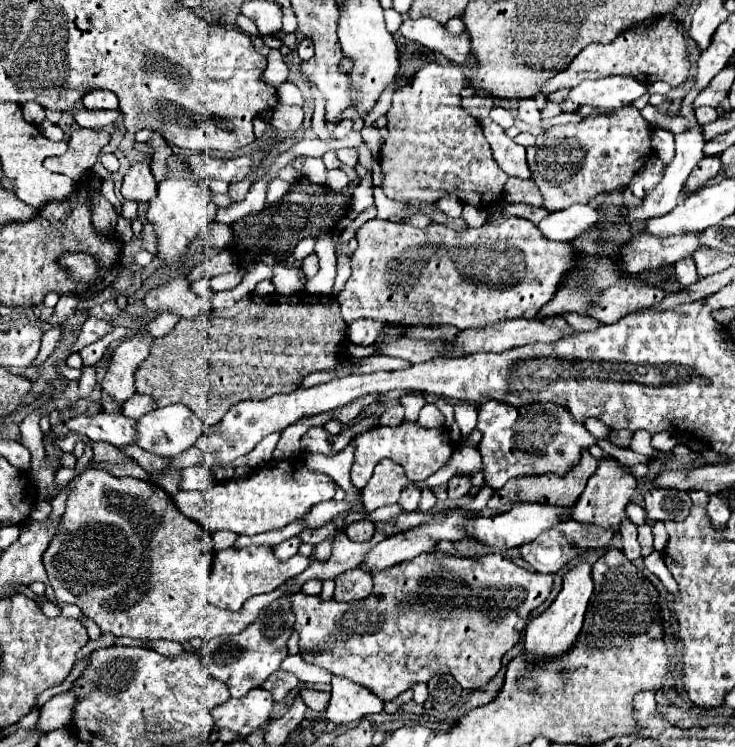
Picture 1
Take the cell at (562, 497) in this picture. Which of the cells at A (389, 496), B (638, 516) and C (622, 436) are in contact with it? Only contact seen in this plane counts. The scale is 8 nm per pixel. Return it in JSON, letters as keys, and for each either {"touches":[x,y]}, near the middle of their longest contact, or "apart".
{"A":"apart","B":"apart","C":"apart"}

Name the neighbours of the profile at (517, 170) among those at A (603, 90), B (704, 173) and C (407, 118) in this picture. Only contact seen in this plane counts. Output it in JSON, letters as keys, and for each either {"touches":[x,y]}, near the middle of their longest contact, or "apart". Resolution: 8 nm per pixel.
{"A":"apart","B":"apart","C":{"touches":[491,151]}}

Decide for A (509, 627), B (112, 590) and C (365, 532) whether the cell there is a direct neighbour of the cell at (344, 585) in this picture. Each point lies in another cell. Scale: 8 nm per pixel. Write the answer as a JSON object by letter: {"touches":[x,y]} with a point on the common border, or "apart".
{"A":{"touches":[359,599]},"B":{"touches":[346,570]},"C":"apart"}

